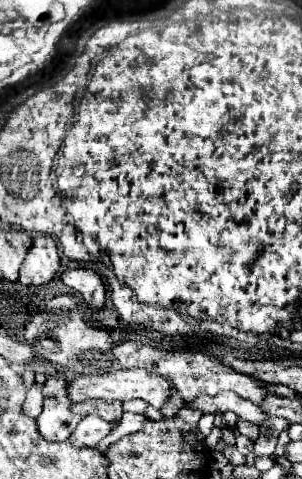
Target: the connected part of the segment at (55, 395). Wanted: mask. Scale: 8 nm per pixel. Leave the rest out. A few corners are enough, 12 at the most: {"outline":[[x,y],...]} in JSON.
{"outline":[[47,376],[37,426],[67,440],[85,418],[71,410],[65,378]]}

